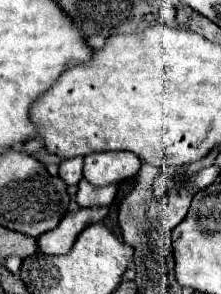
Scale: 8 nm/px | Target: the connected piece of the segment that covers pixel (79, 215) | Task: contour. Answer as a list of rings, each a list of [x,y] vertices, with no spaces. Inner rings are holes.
[[[90,207],[90,209],[78,209],[74,213],[68,213],[60,225],[44,235],[40,235],[38,249],[46,255],[64,255],[74,245],[76,237],[92,223],[100,223],[108,213],[108,207]]]

